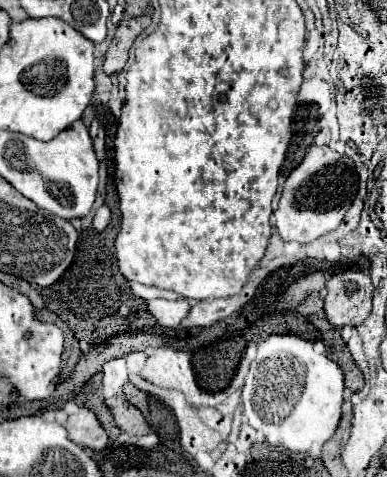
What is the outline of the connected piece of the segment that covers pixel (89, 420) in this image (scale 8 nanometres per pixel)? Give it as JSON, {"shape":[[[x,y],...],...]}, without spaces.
{"shape":[[[79,408],[77,414],[71,414],[65,428],[69,432],[69,438],[83,448],[99,452],[107,446],[107,432],[89,408]]]}

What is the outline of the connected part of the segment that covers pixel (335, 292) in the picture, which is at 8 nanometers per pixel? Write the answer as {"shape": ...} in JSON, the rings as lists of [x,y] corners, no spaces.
{"shape":[[[357,270],[333,274],[327,280],[325,314],[331,326],[359,326],[371,312],[371,278]]]}

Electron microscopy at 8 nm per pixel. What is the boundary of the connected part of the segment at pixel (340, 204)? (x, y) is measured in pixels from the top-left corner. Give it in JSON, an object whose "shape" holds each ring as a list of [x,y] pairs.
{"shape":[[[309,146],[303,162],[287,176],[281,200],[275,212],[275,226],[283,240],[311,242],[335,230],[357,192],[357,172],[353,160],[331,150],[329,146]]]}

